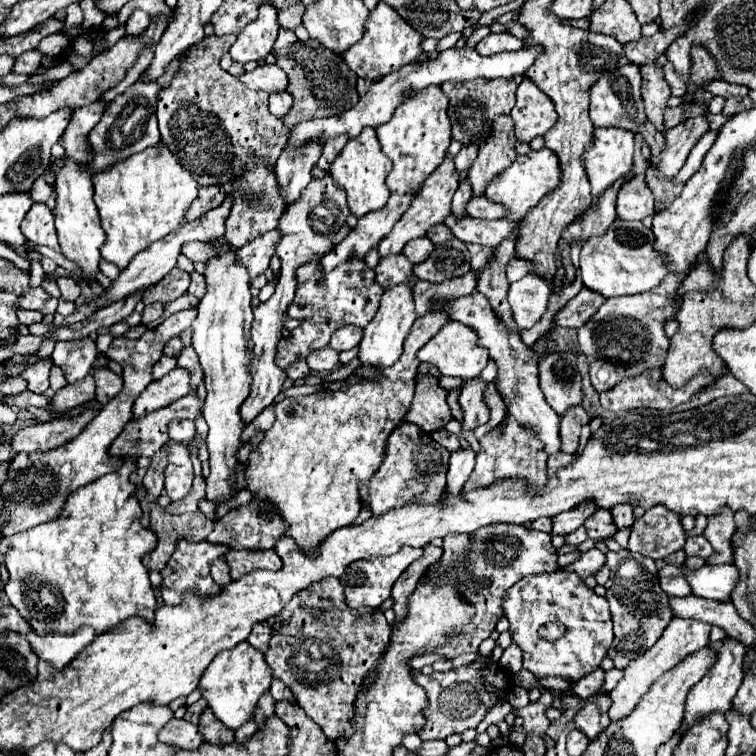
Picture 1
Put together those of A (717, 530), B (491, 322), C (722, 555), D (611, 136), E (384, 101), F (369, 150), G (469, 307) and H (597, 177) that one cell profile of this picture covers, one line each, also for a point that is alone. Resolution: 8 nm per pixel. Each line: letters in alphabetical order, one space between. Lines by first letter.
A C
B G
D H
E
F

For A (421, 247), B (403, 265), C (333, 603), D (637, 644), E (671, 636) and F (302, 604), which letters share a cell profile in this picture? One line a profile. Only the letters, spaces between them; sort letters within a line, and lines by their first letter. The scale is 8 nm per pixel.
A
B
C F
D
E

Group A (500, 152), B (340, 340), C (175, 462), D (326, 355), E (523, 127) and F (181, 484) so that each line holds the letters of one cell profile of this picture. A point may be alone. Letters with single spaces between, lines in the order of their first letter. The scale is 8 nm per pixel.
A
B
C F
D
E

